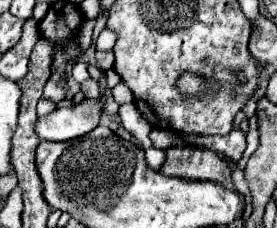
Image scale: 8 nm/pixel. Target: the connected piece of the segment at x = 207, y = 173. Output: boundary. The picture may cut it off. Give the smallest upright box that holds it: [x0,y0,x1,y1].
[160,146,234,188]

